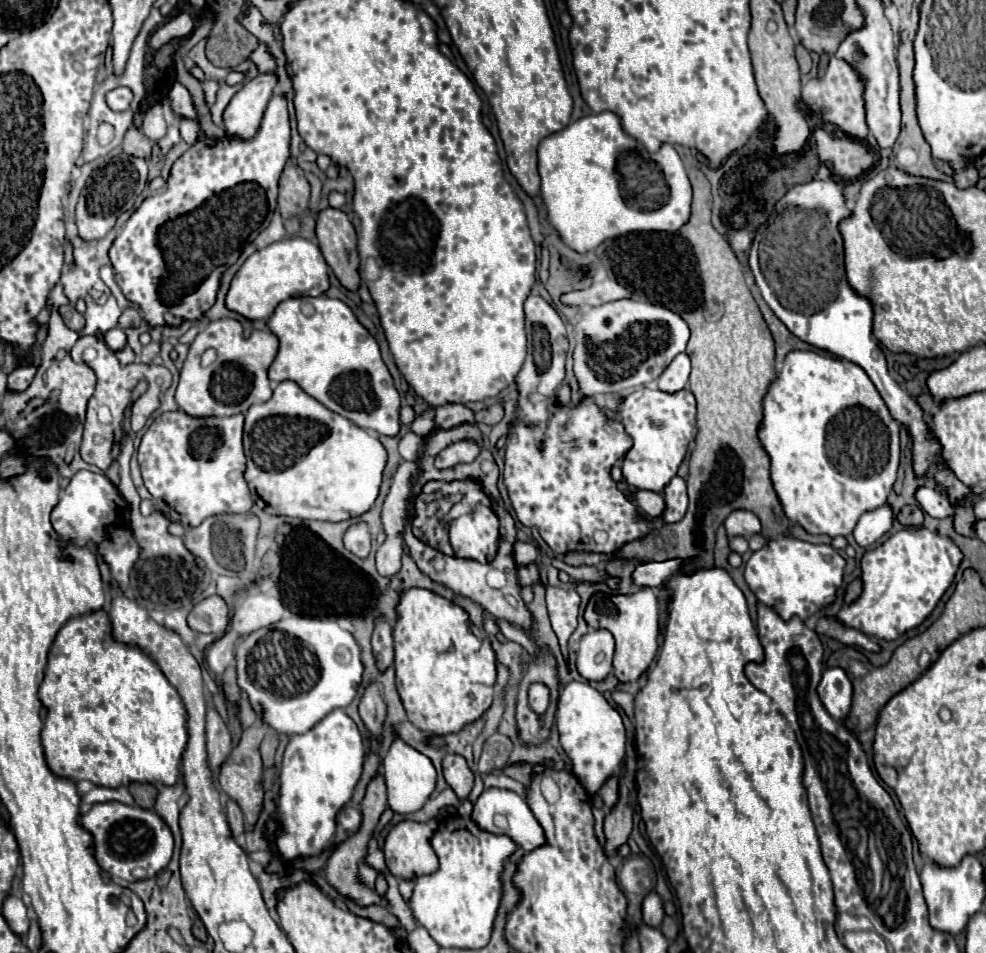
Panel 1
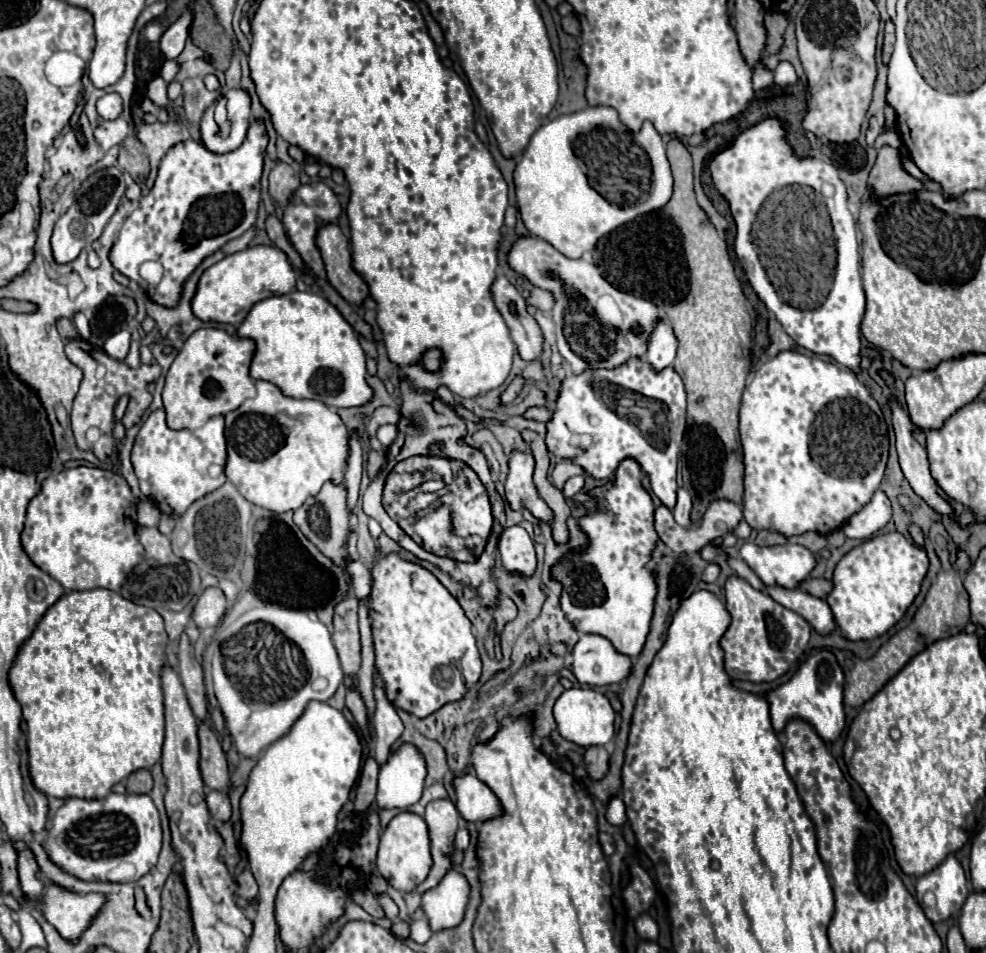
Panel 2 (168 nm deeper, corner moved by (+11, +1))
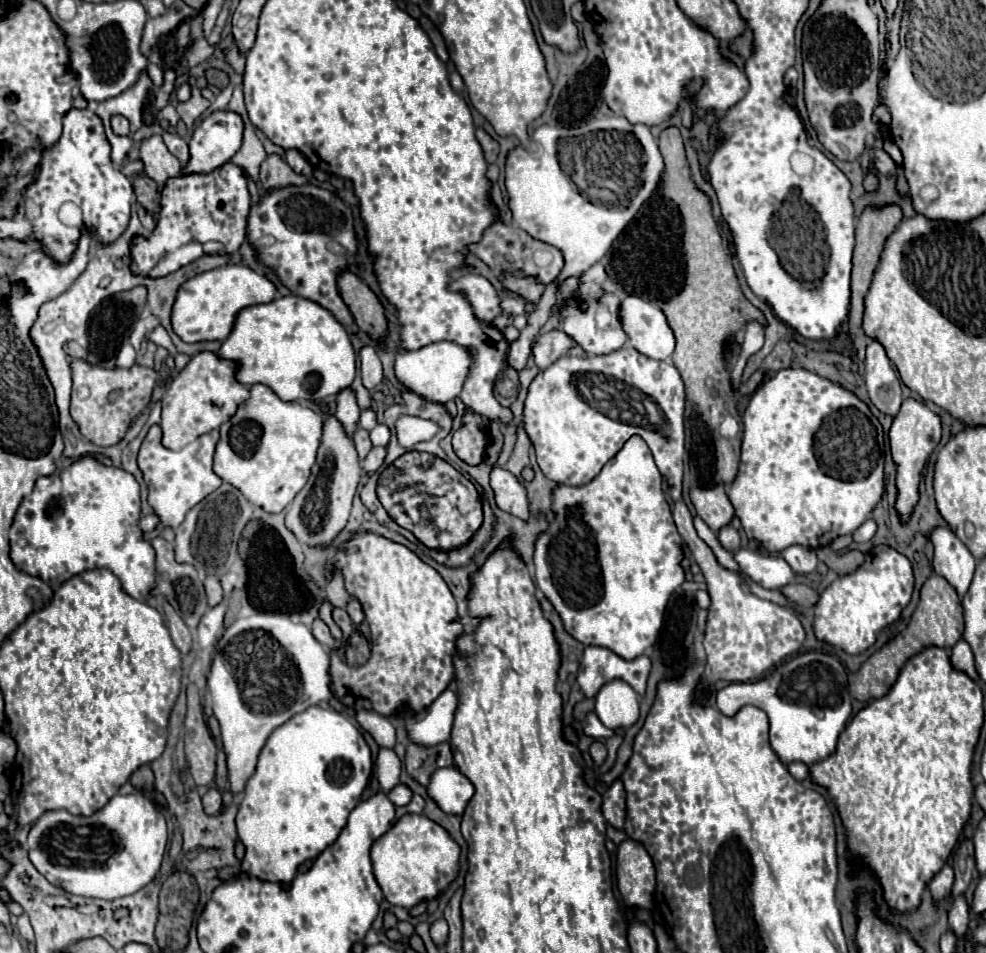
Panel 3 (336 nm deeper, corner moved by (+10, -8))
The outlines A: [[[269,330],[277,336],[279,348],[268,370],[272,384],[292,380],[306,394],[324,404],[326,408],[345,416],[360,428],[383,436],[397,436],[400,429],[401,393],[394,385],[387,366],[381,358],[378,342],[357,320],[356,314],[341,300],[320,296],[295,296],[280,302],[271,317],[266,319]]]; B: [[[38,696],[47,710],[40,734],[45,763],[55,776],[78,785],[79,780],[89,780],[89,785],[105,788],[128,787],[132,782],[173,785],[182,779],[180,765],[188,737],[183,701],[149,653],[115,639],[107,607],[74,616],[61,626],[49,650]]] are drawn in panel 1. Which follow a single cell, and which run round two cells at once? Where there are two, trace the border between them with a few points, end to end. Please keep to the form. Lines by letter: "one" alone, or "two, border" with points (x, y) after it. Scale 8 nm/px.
A: one
B: one

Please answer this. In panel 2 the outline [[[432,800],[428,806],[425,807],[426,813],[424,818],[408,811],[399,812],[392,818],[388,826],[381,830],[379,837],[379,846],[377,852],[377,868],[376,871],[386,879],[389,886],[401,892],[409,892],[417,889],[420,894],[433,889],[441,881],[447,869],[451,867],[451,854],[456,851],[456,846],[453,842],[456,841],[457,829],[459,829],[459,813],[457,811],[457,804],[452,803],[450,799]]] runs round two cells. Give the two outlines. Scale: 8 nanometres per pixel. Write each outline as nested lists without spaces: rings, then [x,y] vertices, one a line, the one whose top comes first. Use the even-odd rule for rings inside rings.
[[[450,799],[432,800],[425,807],[424,822],[428,826],[429,838],[431,841],[431,854],[433,865],[423,883],[417,887],[420,894],[433,889],[441,881],[447,869],[451,867],[451,854],[456,851],[453,842],[456,841],[457,829],[459,829],[459,813],[457,804]]]
[[[404,811],[392,818],[388,826],[381,830],[376,864],[376,871],[398,891],[416,890],[425,881],[433,865],[433,857],[428,826],[422,816]]]

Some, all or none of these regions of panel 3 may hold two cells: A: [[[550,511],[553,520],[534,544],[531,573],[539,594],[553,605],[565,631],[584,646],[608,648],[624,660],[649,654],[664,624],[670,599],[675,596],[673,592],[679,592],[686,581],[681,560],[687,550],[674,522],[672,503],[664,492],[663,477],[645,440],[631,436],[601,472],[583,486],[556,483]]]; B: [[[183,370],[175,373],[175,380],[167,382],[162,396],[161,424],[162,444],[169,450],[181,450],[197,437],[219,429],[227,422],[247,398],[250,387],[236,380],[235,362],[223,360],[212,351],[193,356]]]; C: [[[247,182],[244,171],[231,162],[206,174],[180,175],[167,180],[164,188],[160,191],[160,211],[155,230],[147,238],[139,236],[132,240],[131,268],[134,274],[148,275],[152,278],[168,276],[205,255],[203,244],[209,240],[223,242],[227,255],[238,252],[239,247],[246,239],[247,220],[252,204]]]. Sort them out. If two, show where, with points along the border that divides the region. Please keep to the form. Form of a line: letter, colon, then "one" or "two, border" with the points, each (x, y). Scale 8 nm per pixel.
A: one
B: one
C: one

